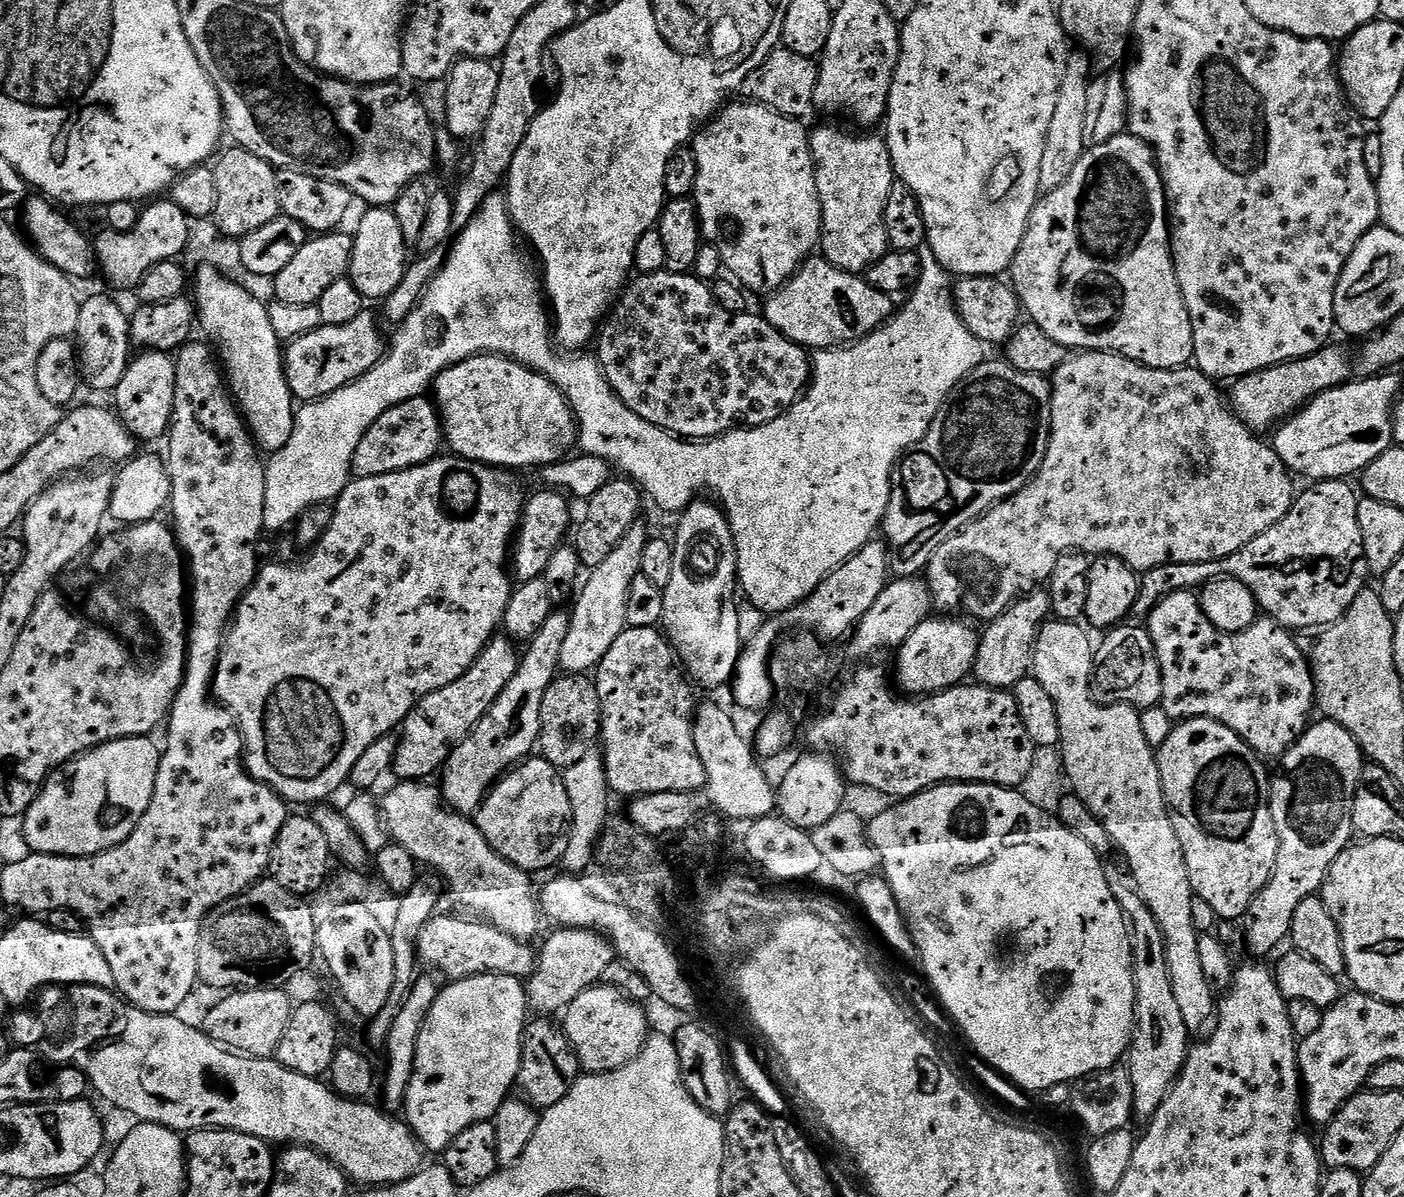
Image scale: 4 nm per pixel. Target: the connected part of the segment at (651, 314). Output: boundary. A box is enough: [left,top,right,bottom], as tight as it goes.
[598,272,813,442]

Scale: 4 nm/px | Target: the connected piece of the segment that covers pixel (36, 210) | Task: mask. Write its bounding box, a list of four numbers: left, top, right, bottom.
[22,194,98,280]

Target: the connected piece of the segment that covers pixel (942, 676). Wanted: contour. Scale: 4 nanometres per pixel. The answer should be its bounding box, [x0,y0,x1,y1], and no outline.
[894,618,980,698]

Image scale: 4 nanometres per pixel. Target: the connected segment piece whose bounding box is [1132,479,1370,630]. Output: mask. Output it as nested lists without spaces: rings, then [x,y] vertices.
[[[1347,479],[1321,480],[1308,486],[1304,493],[1295,497],[1292,509],[1270,530],[1266,530],[1254,542],[1242,546],[1225,560],[1214,562],[1182,562],[1181,564],[1167,564],[1158,566],[1154,570],[1140,576],[1140,593],[1138,602],[1134,602],[1132,616],[1137,621],[1147,621],[1148,615],[1166,598],[1179,592],[1199,590],[1212,580],[1219,580],[1222,576],[1232,576],[1242,586],[1246,586],[1254,594],[1261,613],[1267,614],[1271,619],[1279,622],[1283,628],[1297,630],[1296,628],[1316,628],[1323,630],[1339,622],[1352,607],[1354,598],[1365,591],[1367,580],[1370,580],[1368,563],[1364,557],[1362,546],[1362,526],[1358,526],[1358,506],[1361,497],[1351,488]]]

